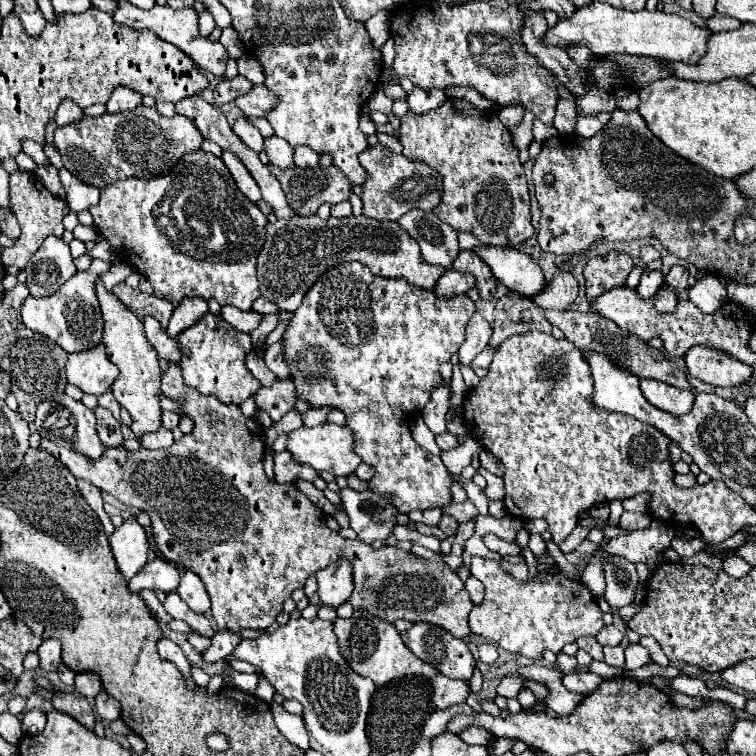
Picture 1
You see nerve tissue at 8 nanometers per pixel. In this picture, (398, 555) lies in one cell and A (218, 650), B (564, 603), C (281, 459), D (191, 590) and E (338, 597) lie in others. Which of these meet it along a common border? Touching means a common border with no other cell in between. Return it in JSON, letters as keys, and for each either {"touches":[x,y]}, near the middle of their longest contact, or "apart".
{"A":{"touches":[228,631]},"B":{"touches":[467,619]},"C":{"touches":[284,483]},"D":{"touches":[203,584]},"E":{"touches":[351,571]}}

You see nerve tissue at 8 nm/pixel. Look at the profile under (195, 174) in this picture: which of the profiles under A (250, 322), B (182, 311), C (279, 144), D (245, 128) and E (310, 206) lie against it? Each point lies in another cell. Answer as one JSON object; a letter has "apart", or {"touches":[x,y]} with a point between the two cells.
{"A":{"touches":[237,307]},"B":{"touches":[194,296]},"C":"apart","D":"apart","E":"apart"}

